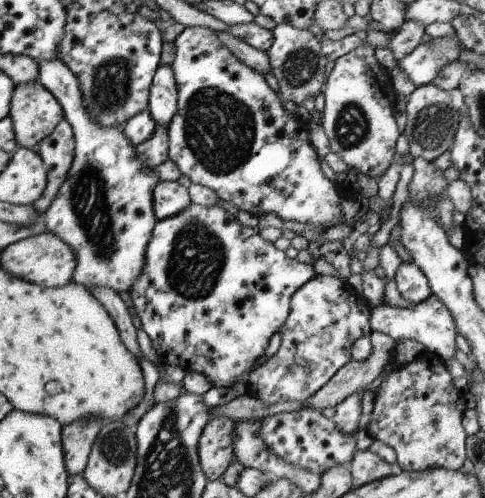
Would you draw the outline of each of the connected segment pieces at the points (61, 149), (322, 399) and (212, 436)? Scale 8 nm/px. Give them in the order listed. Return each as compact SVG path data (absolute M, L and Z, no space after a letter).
M62 119L39 144L39 155L42 157L47 172L47 181L44 192L41 192L40 198L32 206L38 213L44 214L59 193L74 160L73 128L66 119Z
M372 331L372 352L362 362L351 359L326 384L315 392L308 400L308 407L322 411L332 406L334 408L343 400L356 393L362 393L366 386L374 382L385 370L389 358L394 355L395 340L387 334Z
M212 416L199 438L201 469L208 481L222 479L233 459L233 424L228 417Z

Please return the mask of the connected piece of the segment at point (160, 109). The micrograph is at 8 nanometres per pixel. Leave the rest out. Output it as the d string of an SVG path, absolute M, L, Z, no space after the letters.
M160 65L157 68L149 90L149 108L147 111L158 127L167 130L177 111L176 81L170 66Z

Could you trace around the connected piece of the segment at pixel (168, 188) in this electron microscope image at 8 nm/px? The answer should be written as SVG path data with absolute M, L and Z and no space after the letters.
M158 181L153 188L153 207L158 221L182 212L191 202L188 189L178 181Z

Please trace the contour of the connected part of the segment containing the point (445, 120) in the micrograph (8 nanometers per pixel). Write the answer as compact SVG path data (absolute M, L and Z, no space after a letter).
M436 83L416 87L410 95L406 96L406 99L407 122L404 133L409 140L410 156L413 159L422 157L434 161L440 154L452 148L455 134L461 122L461 115L452 107L450 93L436 86Z

